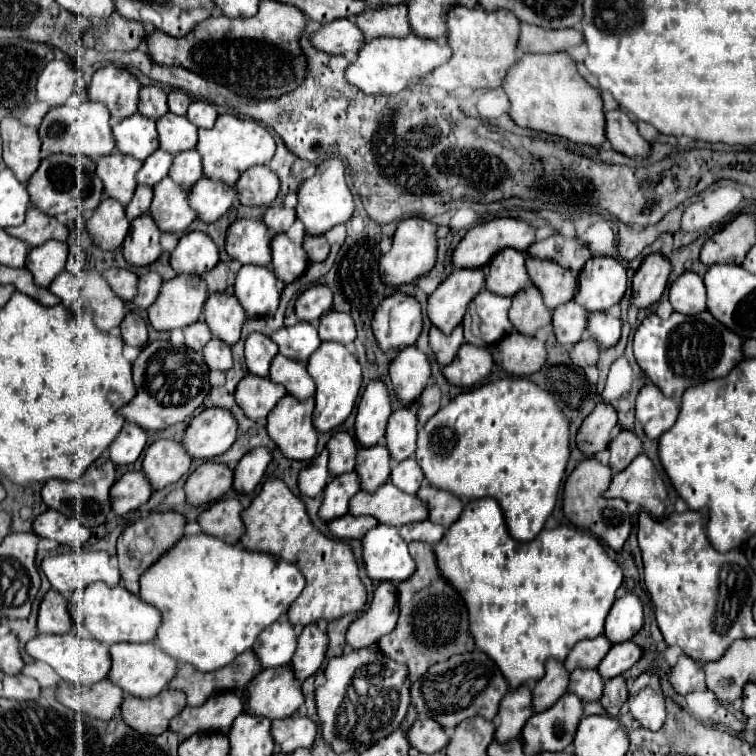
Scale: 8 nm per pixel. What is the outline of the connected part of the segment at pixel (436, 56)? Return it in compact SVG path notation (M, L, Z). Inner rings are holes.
M409 35L405 39L395 37L379 37L367 39L363 49L359 51L357 59L347 67L347 79L351 85L359 87L367 95L393 95L409 87L413 81L425 77L437 65L449 61L451 51L445 39L423 39L417 35Z

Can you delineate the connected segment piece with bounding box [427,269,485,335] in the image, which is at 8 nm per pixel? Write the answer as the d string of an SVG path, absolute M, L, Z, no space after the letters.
M483 269L453 271L427 299L427 317L443 333L451 333L465 315L469 301L483 289Z

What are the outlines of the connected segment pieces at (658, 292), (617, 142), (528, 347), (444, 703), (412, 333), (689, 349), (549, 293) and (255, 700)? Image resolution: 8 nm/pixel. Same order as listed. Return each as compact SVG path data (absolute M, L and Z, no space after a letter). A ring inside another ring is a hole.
M653 253L645 257L645 261L635 271L633 281L631 281L631 289L633 289L631 305L645 309L657 303L667 287L669 273L671 273L671 265L663 255Z
M621 109L607 111L607 141L609 145L627 157L649 157L651 145L645 141L637 125Z
M517 331L507 333L495 347L493 347L495 363L509 375L527 377L539 371L547 359L545 345L535 337L521 335Z
M479 649L451 657L449 661L437 663L411 685L411 703L415 711L425 717L433 717L443 729L455 729L463 719L481 715L491 721L497 715L499 701L509 691L497 665Z
M393 293L377 305L377 313L371 321L377 347L383 353L393 353L415 345L421 335L421 307L415 297L405 293Z
M707 311L697 315L673 313L669 319L651 313L641 321L633 337L633 351L639 367L665 397L673 397L677 403L687 387L725 377L743 359L741 345L741 339Z
M527 259L527 273L533 285L543 295L545 307L555 309L567 301L573 299L575 287L577 287L577 273L555 265L553 261L543 261L543 259Z
M289 665L263 669L257 673L257 677L253 677L253 681L249 681L245 687L243 697L245 713L253 713L269 721L291 717L303 705L301 685L295 681L293 669Z

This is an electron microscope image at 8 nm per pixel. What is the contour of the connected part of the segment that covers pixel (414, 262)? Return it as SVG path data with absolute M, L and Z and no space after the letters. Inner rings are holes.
M419 217L403 219L393 235L393 245L391 245L389 253L385 253L385 257L381 259L381 281L385 281L387 285L393 285L393 287L401 287L401 285L415 281L421 275L429 273L437 259L435 231L437 231L437 225L433 225L425 219L419 219Z

